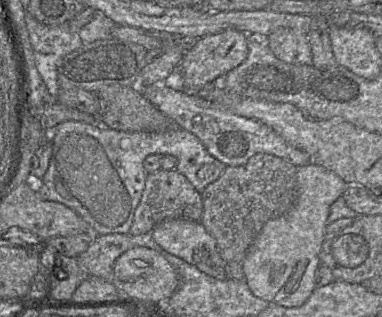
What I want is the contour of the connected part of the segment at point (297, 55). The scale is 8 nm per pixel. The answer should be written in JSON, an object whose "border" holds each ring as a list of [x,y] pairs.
{"border":[[[281,28],[269,35],[269,46],[281,61],[295,65],[312,65],[308,34],[292,28]]]}

